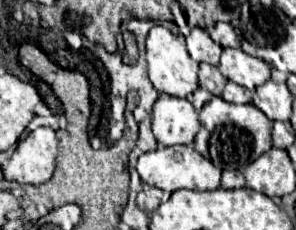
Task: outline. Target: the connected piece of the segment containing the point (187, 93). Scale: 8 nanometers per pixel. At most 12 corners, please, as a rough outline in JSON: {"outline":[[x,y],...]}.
{"outline":[[164,26],[146,38],[148,76],[158,92],[190,98],[199,64]]}

